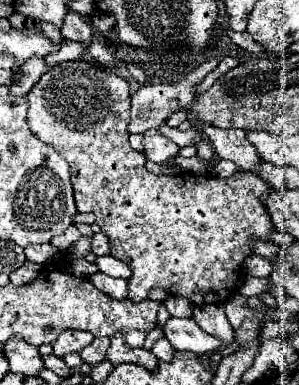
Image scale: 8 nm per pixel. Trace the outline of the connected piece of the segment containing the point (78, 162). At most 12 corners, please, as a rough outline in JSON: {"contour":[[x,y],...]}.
{"contour":[[80,59],[26,95],[78,211],[152,289],[222,305],[276,231],[258,173],[154,175],[130,87]]}

